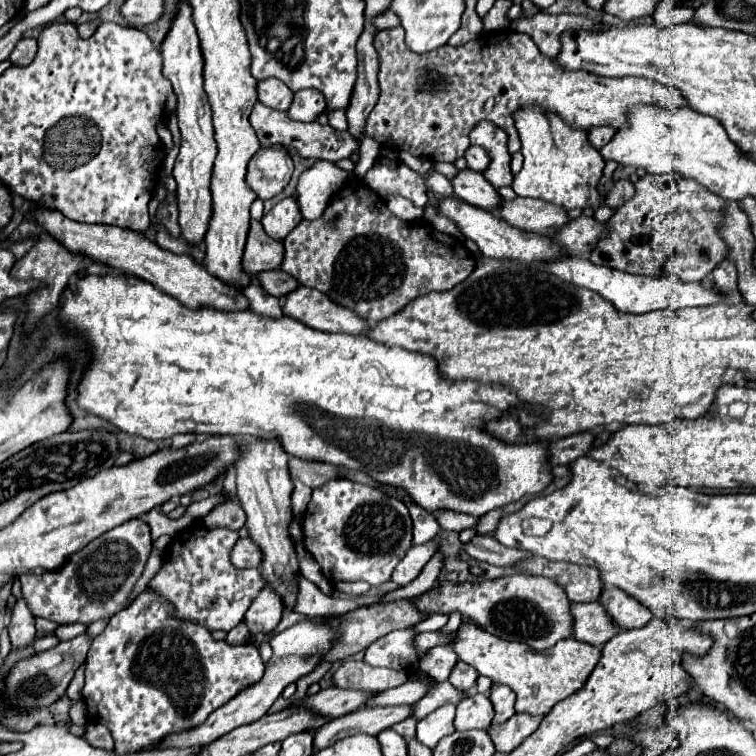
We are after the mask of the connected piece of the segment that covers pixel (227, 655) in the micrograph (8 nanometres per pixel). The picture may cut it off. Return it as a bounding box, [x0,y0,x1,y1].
[83,591,265,755]

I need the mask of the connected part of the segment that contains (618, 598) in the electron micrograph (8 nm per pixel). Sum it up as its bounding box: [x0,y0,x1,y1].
[599,587,653,629]

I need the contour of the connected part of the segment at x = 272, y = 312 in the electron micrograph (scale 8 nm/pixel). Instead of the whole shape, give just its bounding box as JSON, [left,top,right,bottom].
[243,281,283,319]

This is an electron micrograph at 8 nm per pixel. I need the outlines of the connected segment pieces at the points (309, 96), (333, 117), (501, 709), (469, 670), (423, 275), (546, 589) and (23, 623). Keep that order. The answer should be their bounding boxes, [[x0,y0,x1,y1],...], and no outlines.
[[287,91,327,121],[329,109,347,129],[489,685,515,725],[449,661,479,693],[281,181,475,325],[411,573,571,651],[9,599,35,649]]

